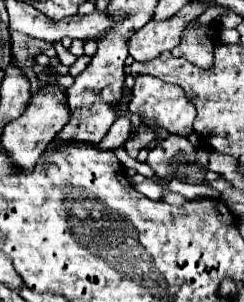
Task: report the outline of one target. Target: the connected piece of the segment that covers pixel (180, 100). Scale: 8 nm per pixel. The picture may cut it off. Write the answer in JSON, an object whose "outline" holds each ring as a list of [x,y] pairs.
{"outline":[[[138,75],[128,109],[136,109],[142,117],[152,117],[158,127],[170,133],[190,135],[194,131],[194,103],[178,85]]]}

